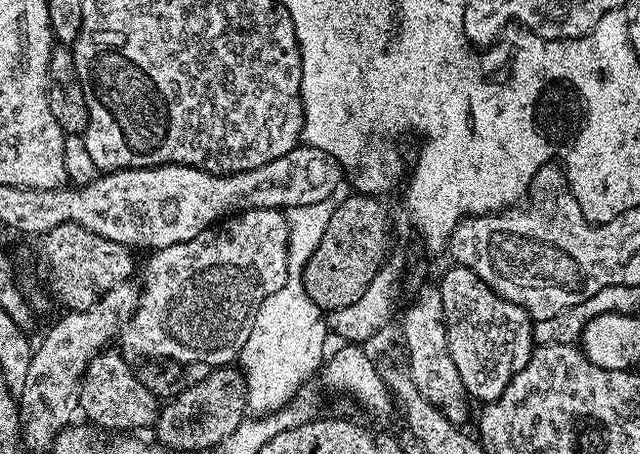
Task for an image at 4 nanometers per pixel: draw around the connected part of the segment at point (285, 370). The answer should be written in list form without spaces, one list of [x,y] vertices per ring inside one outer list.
[[[331,199],[317,205],[301,205],[286,208],[287,228],[287,280],[277,293],[273,293],[257,309],[249,341],[241,349],[237,363],[247,386],[247,410],[254,416],[268,415],[287,406],[304,390],[303,382],[320,370],[324,362],[323,346],[329,338],[325,313],[305,293],[303,270],[313,257],[313,249],[321,242],[321,236],[333,217],[335,203]]]

